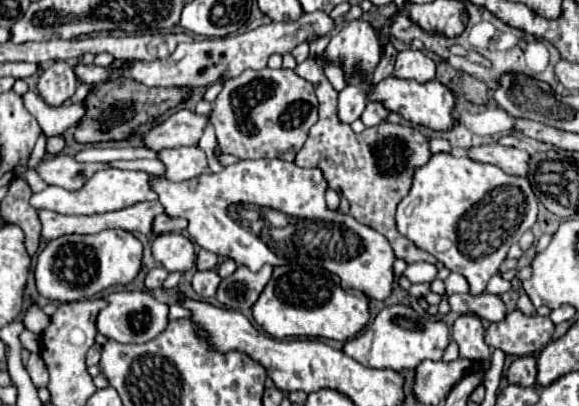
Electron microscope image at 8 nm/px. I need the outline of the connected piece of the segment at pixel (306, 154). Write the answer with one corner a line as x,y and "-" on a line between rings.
308,58
296,66
296,74
310,80
312,84
318,84
316,96
320,100
320,120
310,128
308,140
302,146
302,150
296,154
294,162
302,168
320,168
324,172
328,188
340,190
338,210
382,232
390,240
396,258
402,258
406,264
414,264
422,260
436,264
438,260
432,254
416,248
408,238
400,236
394,222
396,206
408,194
414,170
418,166
424,166
432,156
428,148
428,138
420,134
416,128
390,124
390,122
382,122
378,126
366,128
362,134
354,134
354,130
348,124
340,122
338,118
336,102
334,102
336,90
324,76
322,64

